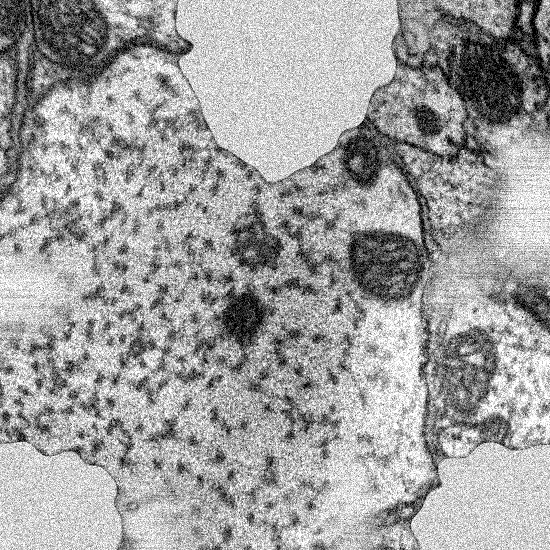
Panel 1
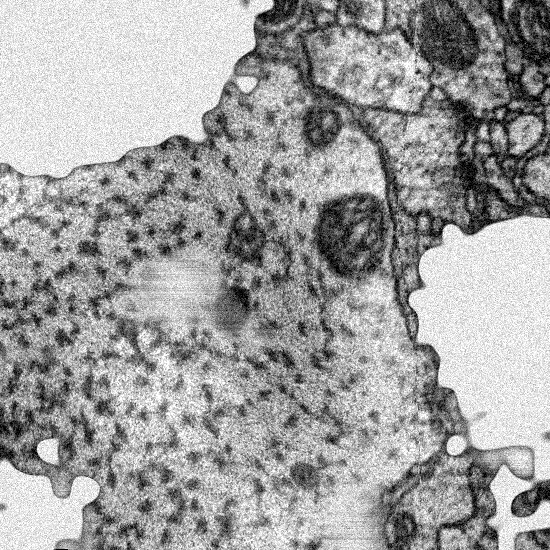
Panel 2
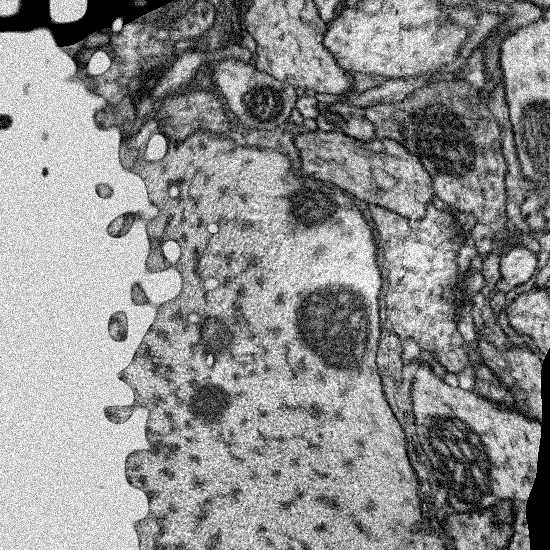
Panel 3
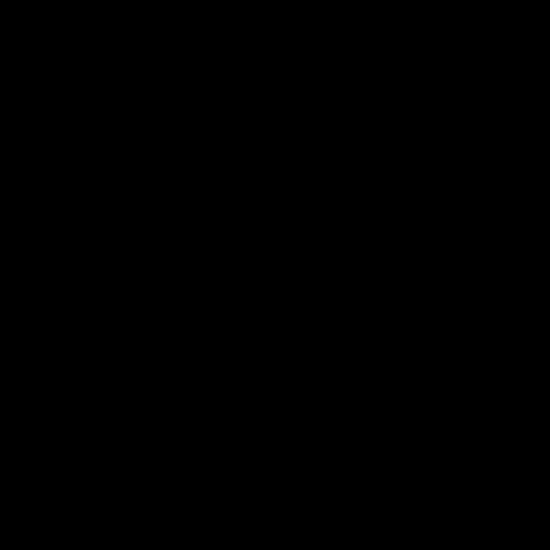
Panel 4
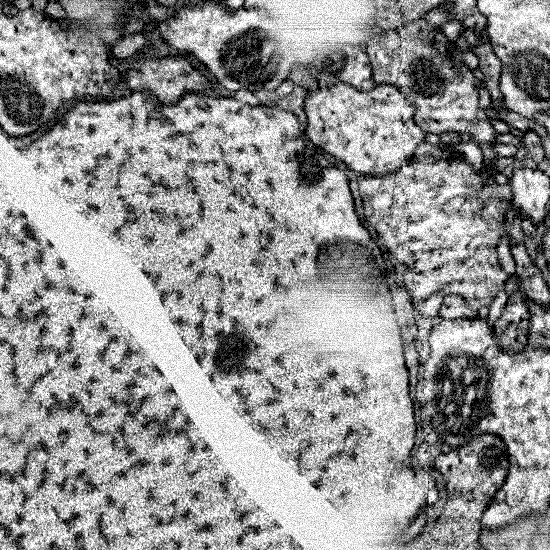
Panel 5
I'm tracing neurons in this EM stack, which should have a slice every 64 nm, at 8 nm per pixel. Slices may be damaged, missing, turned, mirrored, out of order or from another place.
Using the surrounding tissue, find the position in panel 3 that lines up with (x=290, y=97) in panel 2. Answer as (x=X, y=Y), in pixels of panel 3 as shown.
(x=276, y=182)

